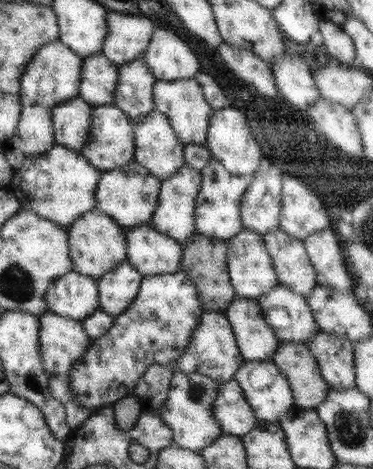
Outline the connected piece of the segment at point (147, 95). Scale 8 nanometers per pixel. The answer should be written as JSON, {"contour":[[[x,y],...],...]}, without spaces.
{"contour":[[[143,58],[133,60],[130,63],[118,67],[119,79],[115,90],[113,105],[124,111],[132,121],[143,118],[154,109],[153,90],[156,77],[144,63]]]}

